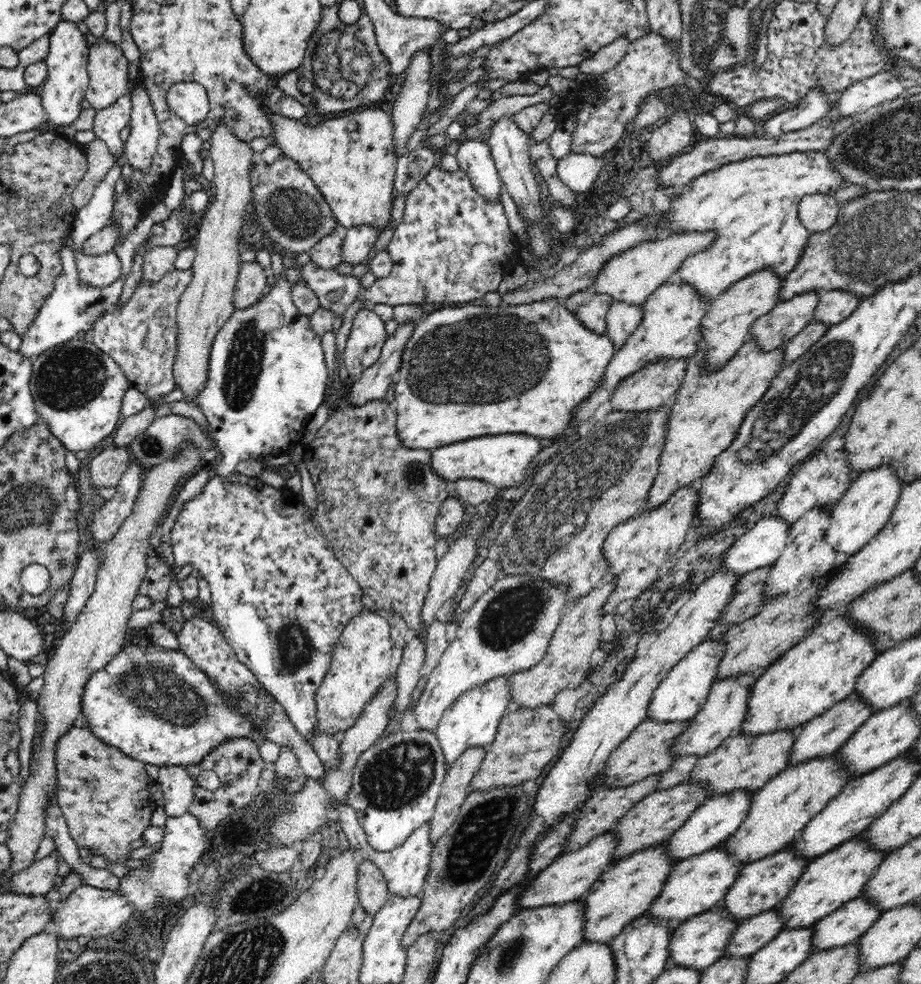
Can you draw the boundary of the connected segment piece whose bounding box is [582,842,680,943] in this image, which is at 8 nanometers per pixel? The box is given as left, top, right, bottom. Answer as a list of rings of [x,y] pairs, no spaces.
[[[657,843],[638,850],[626,858],[617,859],[592,885],[585,900],[585,923],[583,940],[610,943],[634,918],[648,912],[653,900],[660,896],[675,864],[680,858],[672,858],[667,843]]]

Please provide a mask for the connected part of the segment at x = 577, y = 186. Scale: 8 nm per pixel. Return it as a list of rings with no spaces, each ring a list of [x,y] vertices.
[[[570,153],[557,160],[556,173],[558,178],[578,193],[588,192],[598,176],[610,168],[610,160],[602,156],[586,153]]]

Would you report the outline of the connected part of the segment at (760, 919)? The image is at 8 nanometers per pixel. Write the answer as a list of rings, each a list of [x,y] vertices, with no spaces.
[[[779,907],[743,919],[725,952],[730,957],[751,957],[785,928]]]

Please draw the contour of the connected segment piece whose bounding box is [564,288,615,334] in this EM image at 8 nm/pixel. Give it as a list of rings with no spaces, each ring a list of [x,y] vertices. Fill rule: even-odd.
[[[591,288],[570,295],[564,304],[579,317],[586,328],[602,334],[607,329],[606,313],[614,301],[610,295],[600,294]]]

